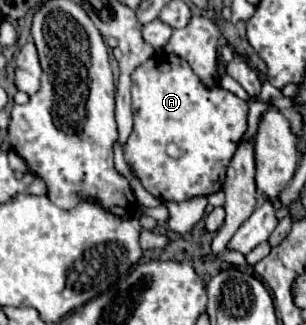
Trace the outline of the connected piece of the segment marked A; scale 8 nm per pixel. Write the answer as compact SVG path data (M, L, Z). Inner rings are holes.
M154 55L146 63L134 69L132 73L132 111L134 111L134 131L124 145L124 157L130 167L136 169L136 177L148 193L162 201L188 201L198 195L210 195L220 191L226 165L230 163L242 135L248 127L248 101L236 97L234 93L222 87L206 87L192 67L176 55ZM174 143L180 151L180 157L168 155L168 145Z

